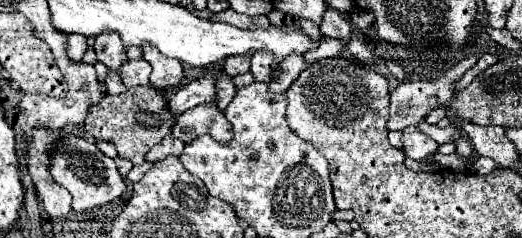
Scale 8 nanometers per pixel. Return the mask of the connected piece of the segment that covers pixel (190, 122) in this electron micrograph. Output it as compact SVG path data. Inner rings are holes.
M203 104L199 108L191 108L183 112L175 122L173 136L183 140L185 144L205 134L209 134L219 144L227 144L229 140L233 140L233 130L231 130L229 120L215 106Z

